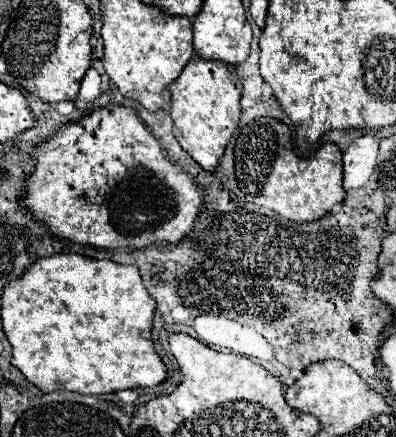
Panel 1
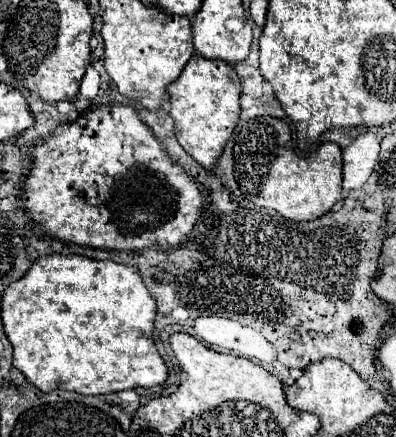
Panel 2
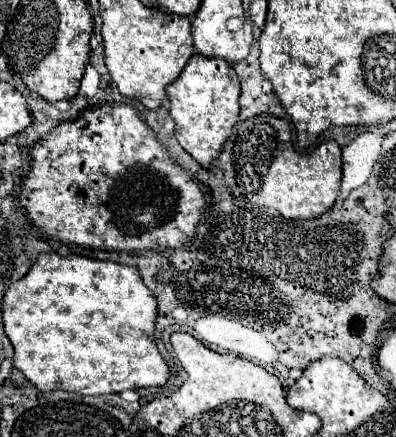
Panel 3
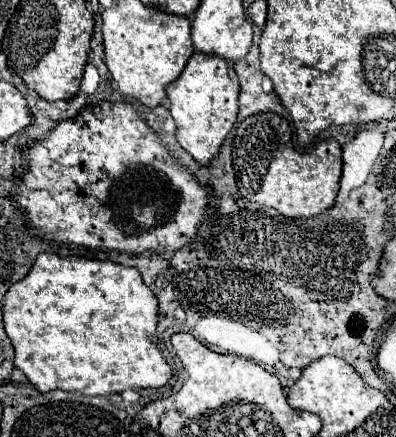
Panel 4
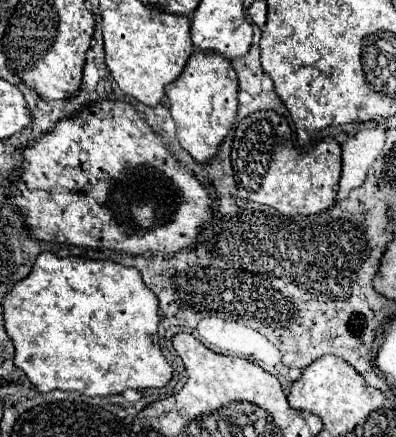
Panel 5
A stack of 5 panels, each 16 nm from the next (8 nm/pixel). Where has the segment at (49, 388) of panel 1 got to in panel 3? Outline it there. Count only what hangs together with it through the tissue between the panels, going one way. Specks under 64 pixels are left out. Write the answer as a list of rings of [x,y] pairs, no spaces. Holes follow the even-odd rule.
[[[44,254],[38,256],[36,264],[30,268],[30,272],[14,282],[2,300],[2,316],[4,316],[4,330],[14,346],[14,366],[24,372],[24,376],[40,390],[40,392],[52,392],[52,390],[68,390],[68,392],[78,392],[78,394],[88,394],[88,396],[100,396],[100,394],[116,394],[128,388],[154,388],[154,386],[164,386],[170,378],[170,366],[162,358],[156,346],[156,316],[158,316],[158,306],[156,298],[152,298],[152,292],[144,286],[140,272],[132,266],[122,266],[112,260],[90,260],[84,256],[58,256],[58,254]]]

